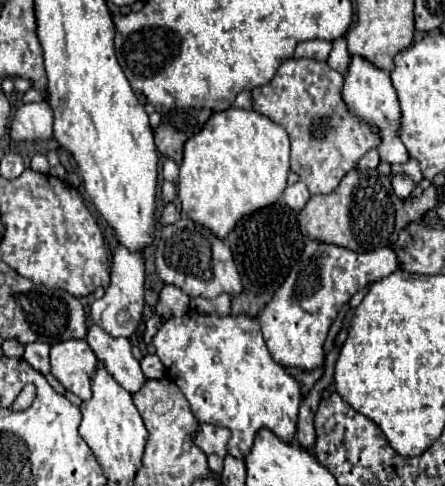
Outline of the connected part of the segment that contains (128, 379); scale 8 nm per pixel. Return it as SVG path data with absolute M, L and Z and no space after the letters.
M91 326L87 332L89 346L97 354L97 358L105 364L107 372L127 390L137 392L145 384L145 376L141 372L139 362L131 354L131 344L127 338L113 338L99 326Z

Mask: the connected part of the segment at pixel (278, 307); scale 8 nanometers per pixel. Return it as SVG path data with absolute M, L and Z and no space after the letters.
M307 240L299 262L257 318L273 360L285 368L313 370L323 366L323 344L341 306L369 282L377 282L397 268L399 262L391 248L357 254L335 244Z

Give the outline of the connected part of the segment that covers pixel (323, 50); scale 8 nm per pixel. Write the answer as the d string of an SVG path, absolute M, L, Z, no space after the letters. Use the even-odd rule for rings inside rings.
M307 40L301 42L295 50L295 58L315 58L315 60L327 60L331 52L331 42L327 40Z

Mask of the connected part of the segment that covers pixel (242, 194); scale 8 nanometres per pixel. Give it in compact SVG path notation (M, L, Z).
M229 108L213 114L201 134L195 134L185 144L181 174L177 184L177 194L181 202L181 210L197 224L209 228L217 238L227 238L227 234L235 228L235 224L265 206L271 206L279 200L287 186L289 174L289 136L283 126L265 118L255 110L239 110Z

